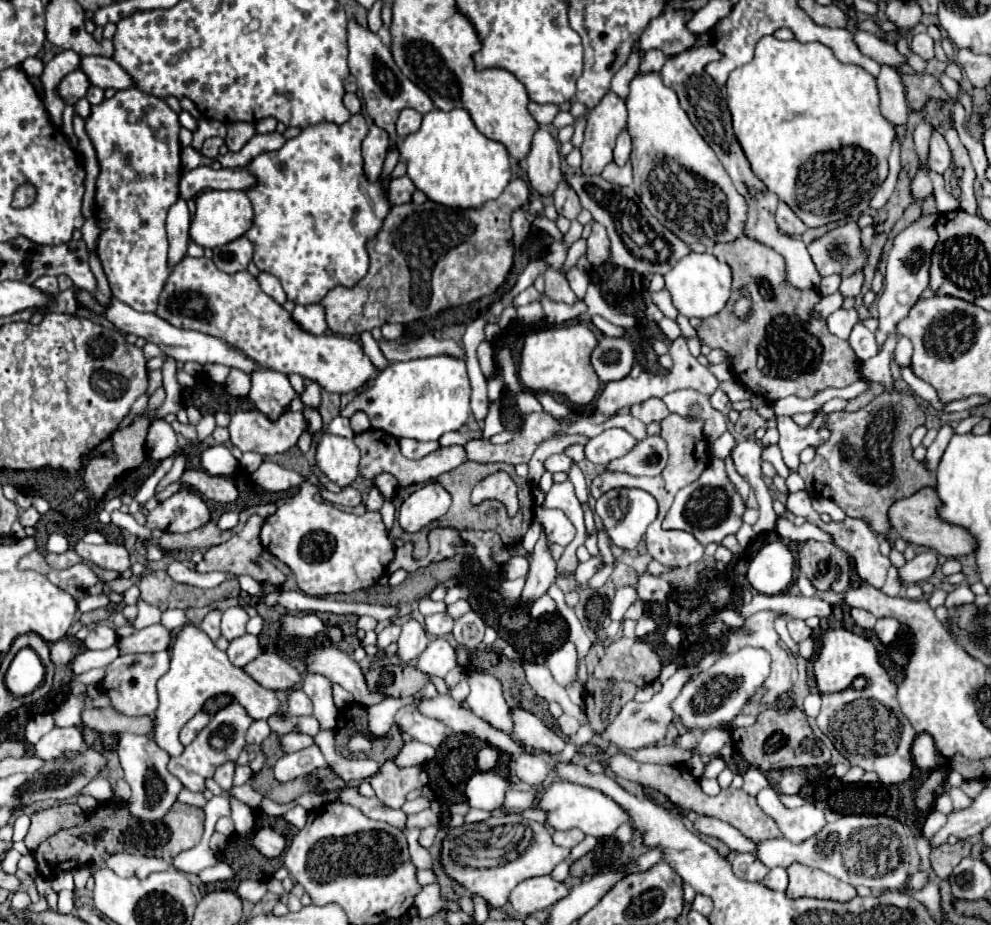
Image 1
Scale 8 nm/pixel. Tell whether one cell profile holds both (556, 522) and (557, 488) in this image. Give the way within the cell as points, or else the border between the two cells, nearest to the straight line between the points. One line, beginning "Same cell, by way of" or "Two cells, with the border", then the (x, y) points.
Two cells, with the border (543, 504), (549, 508), (561, 509), (561, 512), (564, 512), (565, 516), (568, 517), (568, 519), (574, 524), (576, 530), (575, 536)

